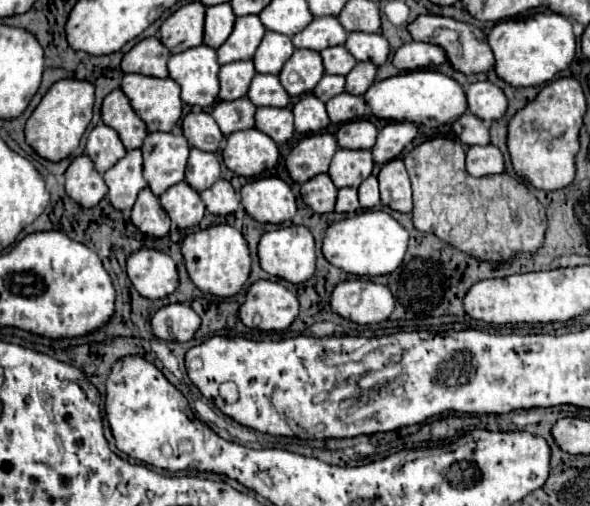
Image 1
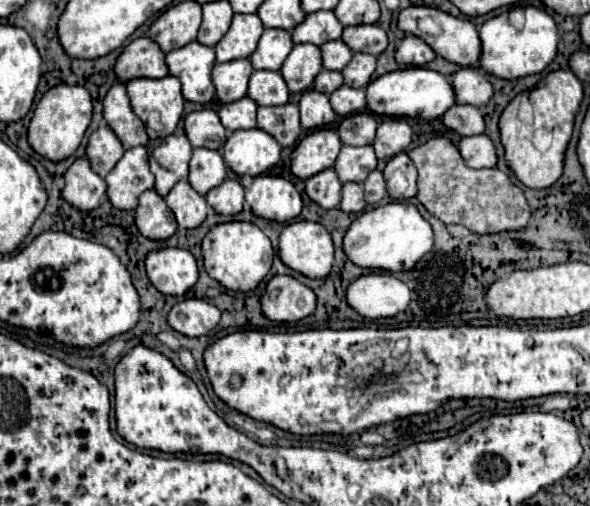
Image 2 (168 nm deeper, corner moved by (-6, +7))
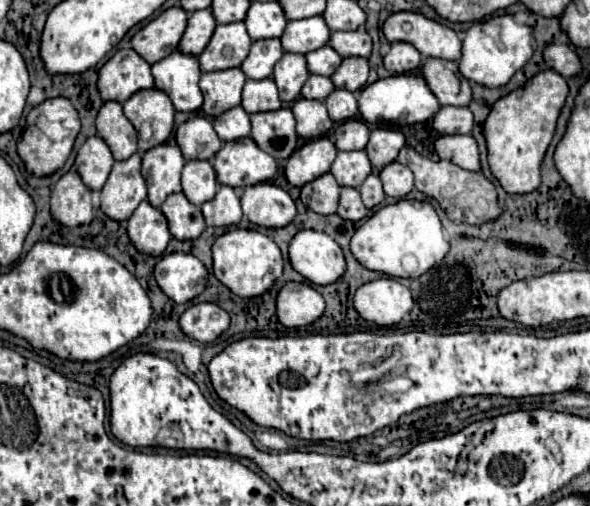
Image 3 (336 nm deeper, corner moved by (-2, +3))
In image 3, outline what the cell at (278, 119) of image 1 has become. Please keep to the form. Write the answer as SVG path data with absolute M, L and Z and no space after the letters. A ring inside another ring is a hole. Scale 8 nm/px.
M289 108L251 114L251 138L277 160L285 160L297 146L295 118Z

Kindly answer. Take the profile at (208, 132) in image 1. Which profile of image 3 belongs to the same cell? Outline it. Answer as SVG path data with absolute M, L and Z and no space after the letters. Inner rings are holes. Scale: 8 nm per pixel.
M195 116L181 124L175 138L185 160L211 160L223 144L215 134L211 122L203 116Z

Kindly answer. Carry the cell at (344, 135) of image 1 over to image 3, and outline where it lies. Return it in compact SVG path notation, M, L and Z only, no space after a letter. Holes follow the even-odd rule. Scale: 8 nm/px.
M347 120L335 128L333 142L337 150L365 150L369 140L369 128L361 120Z

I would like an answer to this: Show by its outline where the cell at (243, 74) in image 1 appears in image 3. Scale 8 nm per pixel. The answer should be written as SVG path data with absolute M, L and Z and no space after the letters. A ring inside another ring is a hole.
M229 68L219 72L207 72L199 80L203 92L203 112L211 118L227 112L241 104L241 88L245 84L245 74L241 68Z

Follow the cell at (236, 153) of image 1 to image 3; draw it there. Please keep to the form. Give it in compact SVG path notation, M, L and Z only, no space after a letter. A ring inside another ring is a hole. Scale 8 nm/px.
M239 138L221 146L213 168L219 184L245 188L267 182L277 172L277 160L267 156L251 138Z

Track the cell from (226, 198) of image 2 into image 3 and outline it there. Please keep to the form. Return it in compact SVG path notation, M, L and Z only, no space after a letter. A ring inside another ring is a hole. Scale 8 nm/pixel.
M219 186L215 198L203 204L207 226L231 226L241 222L241 204L231 186Z

